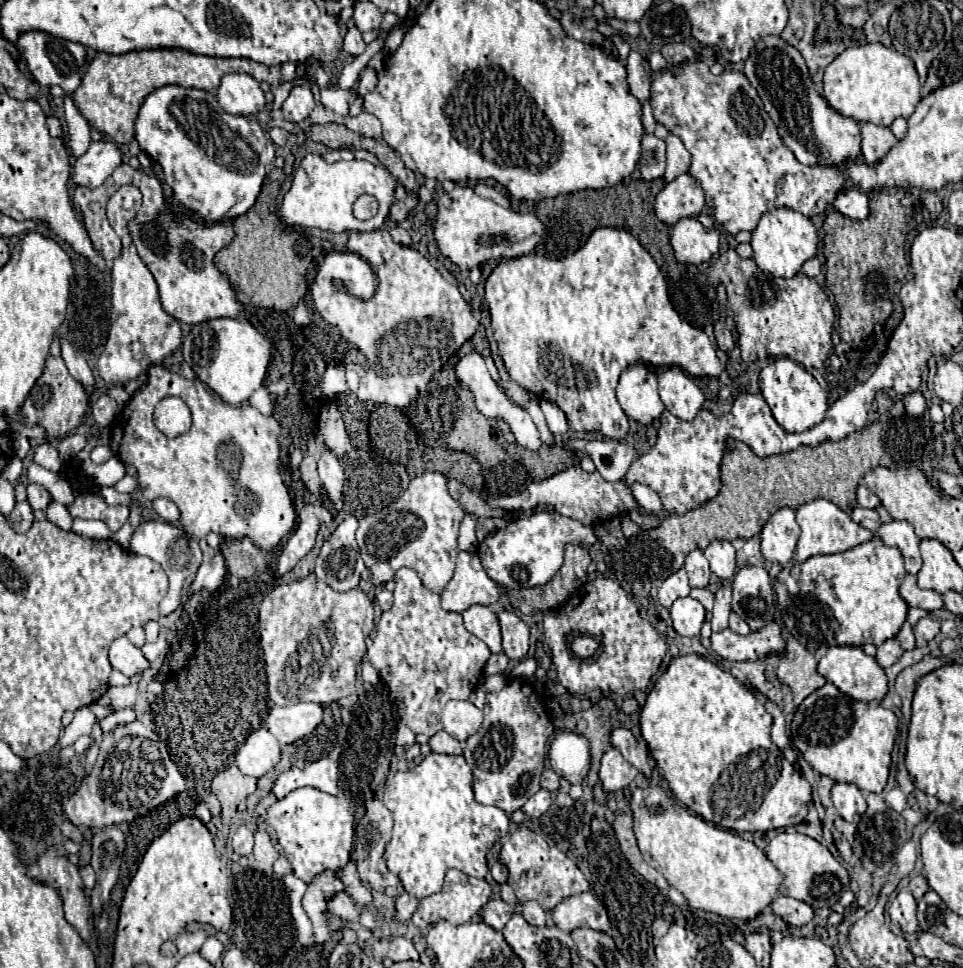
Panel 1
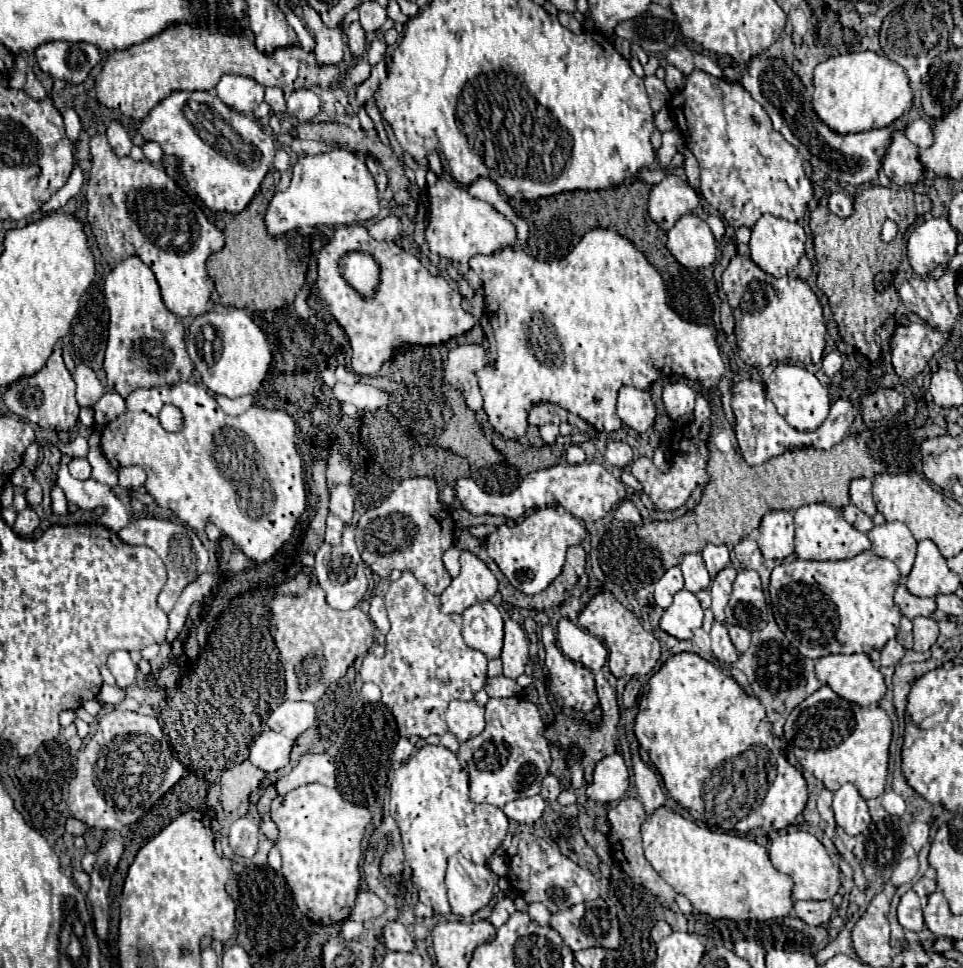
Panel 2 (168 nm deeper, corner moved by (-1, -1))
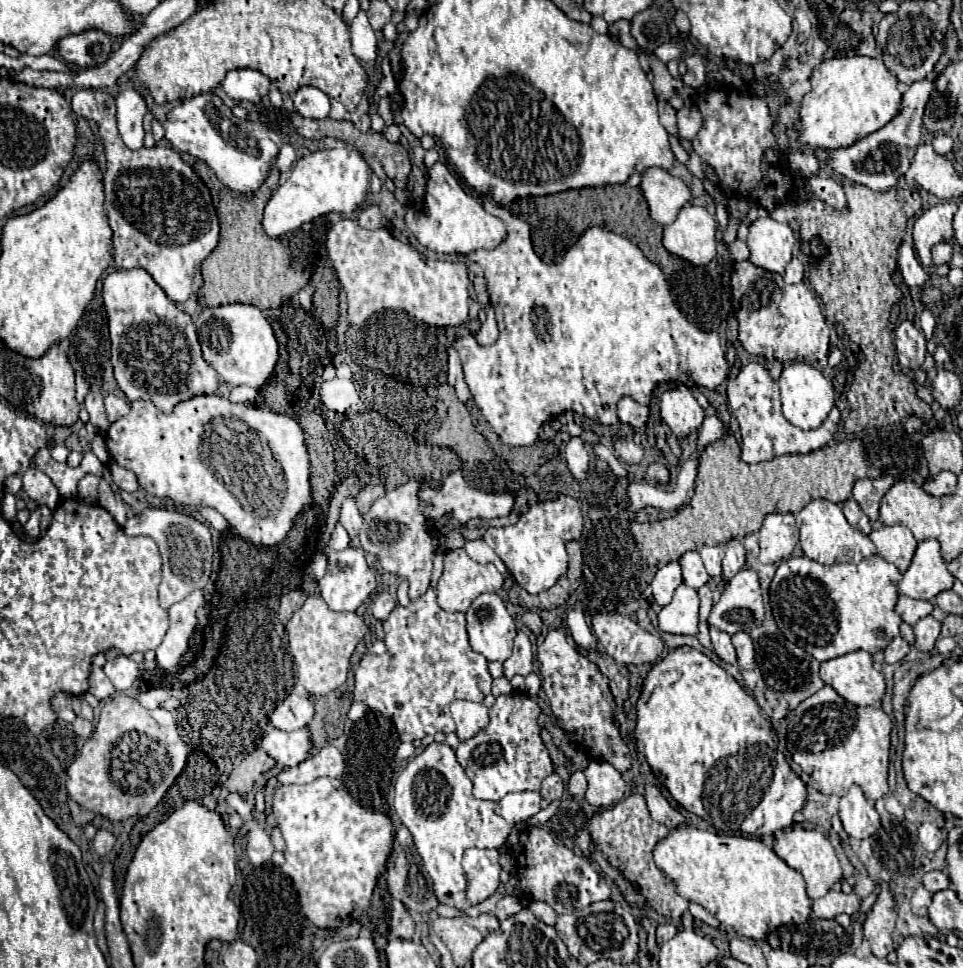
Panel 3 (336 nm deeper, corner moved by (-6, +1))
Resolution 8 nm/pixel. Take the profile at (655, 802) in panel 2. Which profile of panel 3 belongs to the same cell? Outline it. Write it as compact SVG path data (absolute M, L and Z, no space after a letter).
M648 784L646 786L644 798L646 798L648 812L652 814L652 818L656 822L662 822L666 828L674 828L674 826L678 826L678 824L684 822L684 816L664 798L662 790L656 788L654 784Z

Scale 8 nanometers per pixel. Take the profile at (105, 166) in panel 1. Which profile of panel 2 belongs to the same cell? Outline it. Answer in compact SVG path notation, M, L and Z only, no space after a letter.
M111 120L109 122L107 138L109 138L109 144L113 146L117 156L121 156L121 158L129 156L129 150L133 146L133 142L131 142L131 136L129 136L127 128L121 124L121 120Z

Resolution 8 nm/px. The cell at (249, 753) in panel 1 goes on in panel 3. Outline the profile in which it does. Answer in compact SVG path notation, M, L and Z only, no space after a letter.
M270 728L262 742L260 748L276 760L276 764L288 768L288 766L298 766L302 760L306 760L308 750L310 750L310 732L308 728L296 730L296 732L282 732L276 728Z

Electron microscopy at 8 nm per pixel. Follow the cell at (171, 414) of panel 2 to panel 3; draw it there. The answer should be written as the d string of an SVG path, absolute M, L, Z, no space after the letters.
M144 268L116 270L106 276L102 290L112 340L112 366L128 400L152 400L164 414L196 394L212 394L218 374L202 358L192 318L182 312Z

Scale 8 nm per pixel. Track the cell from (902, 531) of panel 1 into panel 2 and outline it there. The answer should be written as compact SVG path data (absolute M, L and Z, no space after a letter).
M885 522L883 526L875 526L867 532L867 538L873 544L873 554L893 560L903 576L909 574L913 568L917 542L903 522Z

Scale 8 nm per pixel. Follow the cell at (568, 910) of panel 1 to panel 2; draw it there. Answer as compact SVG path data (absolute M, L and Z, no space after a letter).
M597 898L593 902L583 902L577 906L571 906L569 910L561 910L551 916L551 928L559 932L563 942L573 950L587 950L587 948L607 948L607 950L619 950L621 946L621 930L619 930L619 920L615 914L609 912L607 904Z

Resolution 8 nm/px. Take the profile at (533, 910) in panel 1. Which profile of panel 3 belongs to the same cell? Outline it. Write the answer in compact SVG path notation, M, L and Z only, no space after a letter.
M532 902L530 904L530 910L532 910L532 914L538 918L538 920L542 920L542 922L546 922L546 924L554 924L556 922L556 912L552 910L552 906L548 906L546 902Z

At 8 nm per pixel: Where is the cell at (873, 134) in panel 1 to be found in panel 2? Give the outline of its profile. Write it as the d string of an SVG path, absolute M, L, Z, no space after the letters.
M897 132L889 146L889 154L885 156L883 172L899 186L919 184L929 176L929 172L919 160L919 154L919 148L911 144L907 136L903 132Z

